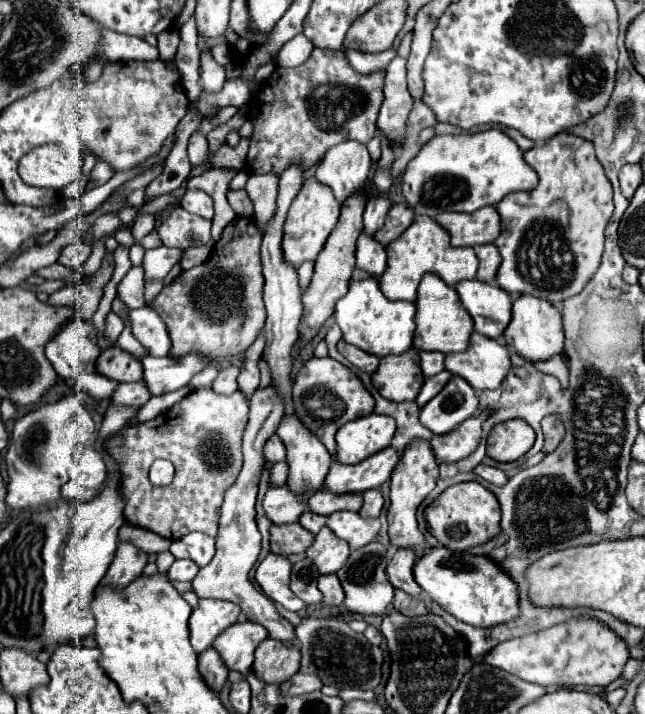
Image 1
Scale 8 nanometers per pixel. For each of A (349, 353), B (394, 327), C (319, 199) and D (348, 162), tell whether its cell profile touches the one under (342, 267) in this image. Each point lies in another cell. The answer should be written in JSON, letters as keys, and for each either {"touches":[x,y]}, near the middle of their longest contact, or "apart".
{"A":"apart","B":{"touches":[340,298]},"C":{"touches":[330,233]},"D":{"touches":[353,194]}}

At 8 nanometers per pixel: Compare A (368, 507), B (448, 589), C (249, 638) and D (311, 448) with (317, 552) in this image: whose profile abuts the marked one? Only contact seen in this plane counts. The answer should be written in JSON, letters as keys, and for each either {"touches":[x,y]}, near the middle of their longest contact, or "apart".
{"A":"apart","B":"apart","C":"apart","D":"apart"}

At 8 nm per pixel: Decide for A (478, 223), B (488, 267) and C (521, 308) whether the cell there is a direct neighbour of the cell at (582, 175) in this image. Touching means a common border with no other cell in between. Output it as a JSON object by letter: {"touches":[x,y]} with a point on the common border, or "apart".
{"A":{"touches":[500,223]},"B":{"touches":[501,260]},"C":{"touches":[539,297]}}

